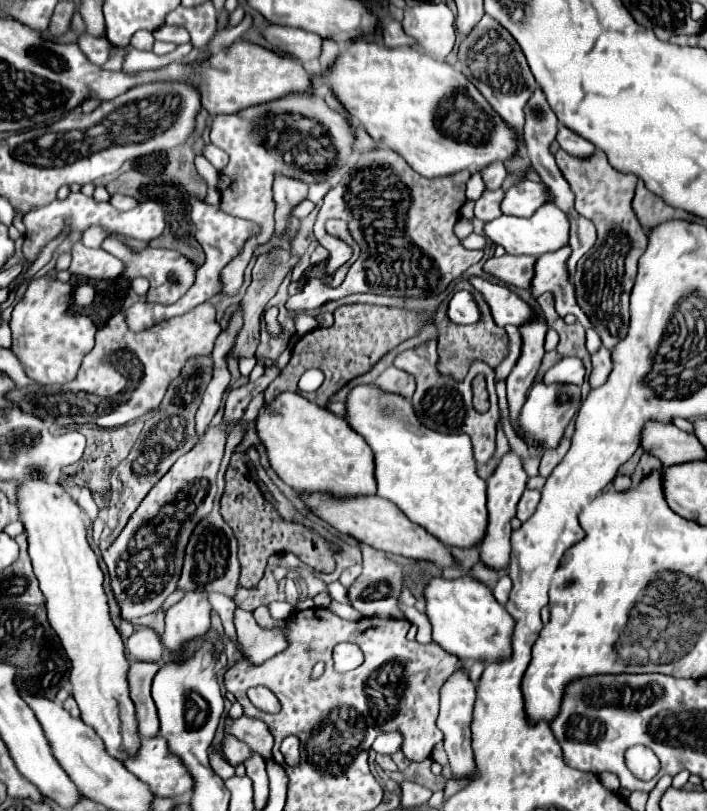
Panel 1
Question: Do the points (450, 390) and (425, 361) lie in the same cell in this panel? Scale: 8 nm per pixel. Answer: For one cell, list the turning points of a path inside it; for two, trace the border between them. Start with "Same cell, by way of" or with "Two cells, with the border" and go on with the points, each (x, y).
Same cell, by way of (446, 386)

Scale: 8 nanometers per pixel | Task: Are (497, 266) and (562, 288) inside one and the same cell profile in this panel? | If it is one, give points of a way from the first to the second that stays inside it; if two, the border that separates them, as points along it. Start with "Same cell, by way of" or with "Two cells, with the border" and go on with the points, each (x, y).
Two cells, with the border (531, 290), (531, 283), (533, 277), (535, 276), (536, 258)

